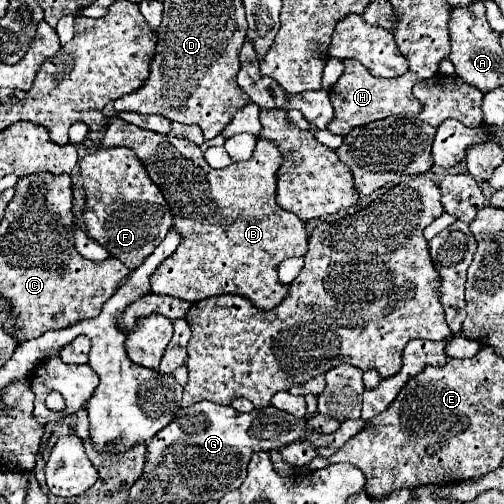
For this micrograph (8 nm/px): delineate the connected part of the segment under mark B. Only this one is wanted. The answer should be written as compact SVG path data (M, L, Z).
M106 118L106 132L100 144L128 146L134 150L134 154L144 164L150 180L162 190L172 210L172 228L180 232L180 244L176 252L168 256L150 276L154 294L170 294L188 302L198 302L218 294L242 294L248 296L258 308L274 308L274 304L280 304L280 300L286 296L286 286L278 282L276 268L286 258L304 256L308 250L308 238L304 222L276 202L276 184L278 170L282 166L282 154L274 140L258 138L256 150L250 160L230 164L222 170L208 166L200 146L184 138L138 128L120 118Z

